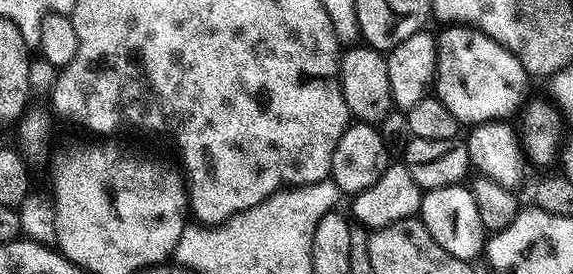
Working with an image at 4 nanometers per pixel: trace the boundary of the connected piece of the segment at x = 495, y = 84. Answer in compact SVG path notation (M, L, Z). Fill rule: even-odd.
M451 25L437 34L438 72L432 86L433 92L456 115L459 123L466 127L488 121L505 122L527 104L526 81L528 75L512 55L500 43L469 25Z

